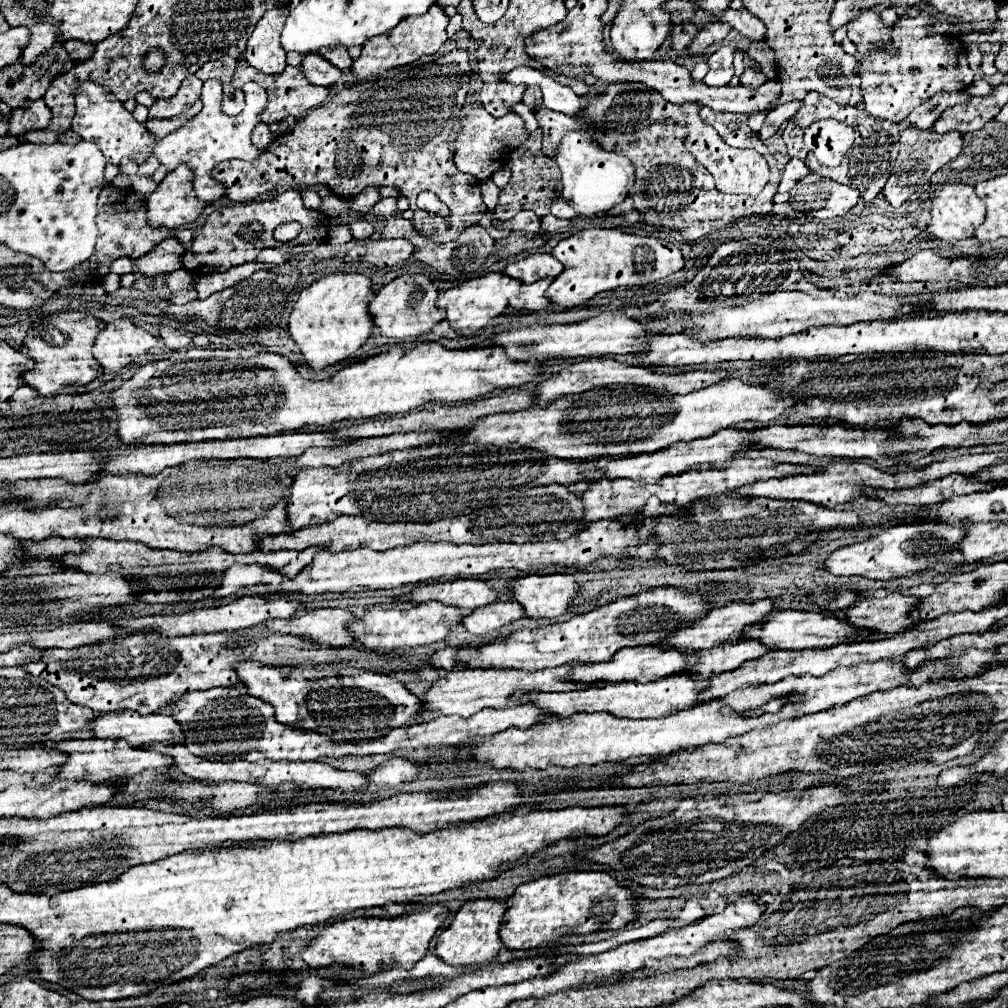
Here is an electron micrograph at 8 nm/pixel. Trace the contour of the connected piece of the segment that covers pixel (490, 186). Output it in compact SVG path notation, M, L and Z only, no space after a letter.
M488 178L488 180L484 180L482 184L480 184L480 188L482 188L482 196L484 196L484 204L488 206L488 210L494 210L494 206L496 206L496 202L498 202L498 194L500 194L500 188Z

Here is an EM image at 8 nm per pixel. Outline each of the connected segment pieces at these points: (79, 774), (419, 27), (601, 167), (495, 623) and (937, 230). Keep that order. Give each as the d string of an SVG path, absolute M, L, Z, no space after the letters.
M60 740L56 742L60 752L68 754L66 764L60 768L58 776L64 780L88 780L88 782L106 782L106 780L122 780L134 774L142 774L146 770L166 774L174 768L174 760L170 756L158 754L154 750L132 748L124 740Z
M430 6L430 10L426 14L406 18L404 22L394 26L388 34L380 34L380 36L370 38L362 46L362 54L360 54L360 58L354 60L350 70L356 74L356 78L364 80L364 78L382 74L382 72L386 72L390 68L410 64L410 62L418 60L424 54L434 54L448 40L446 24L448 24L448 16L444 14L444 10L440 6Z
M584 130L566 134L554 160L560 166L560 174L564 182L564 200L582 216L592 216L592 214L602 216L606 210L620 204L628 196L630 172L634 174L634 168L630 170L628 158L602 150L592 140L592 134Z
M494 602L492 606L484 606L480 610L472 610L464 614L464 628L474 636L486 636L502 626L520 620L524 616L524 608L518 602Z
M944 184L932 202L932 222L926 230L942 240L962 240L974 236L984 216L984 202L972 184Z

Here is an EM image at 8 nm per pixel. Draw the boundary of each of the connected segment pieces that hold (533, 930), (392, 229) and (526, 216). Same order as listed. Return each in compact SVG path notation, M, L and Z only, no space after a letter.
M568 872L558 876L544 876L526 884L520 884L510 898L510 906L500 924L500 938L506 948L512 950L536 950L558 942L566 934L590 934L598 930L616 930L632 922L638 908L632 908L632 894L618 886L618 882L608 872Z
M390 216L390 218L386 220L386 226L384 226L384 230L382 230L382 236L384 236L384 238L406 238L406 240L410 240L410 242L414 244L414 248L416 248L416 250L414 250L416 260L426 262L426 264L430 264L432 268L436 268L438 272L442 272L442 274L446 274L446 276L454 276L454 278L456 278L456 276L462 276L462 278L464 278L464 276L470 276L472 272L476 272L476 270L484 264L486 256L492 252L492 246L494 246L494 240L492 240L490 234L486 232L486 228L480 226L480 224L464 228L464 230L460 232L460 236L458 236L456 240L452 240L452 242L436 244L430 236L418 232L418 230L414 228L412 220L404 220L402 216Z
M520 210L514 218L506 220L504 226L508 230L524 230L524 232L538 232L540 230L540 218L532 210Z

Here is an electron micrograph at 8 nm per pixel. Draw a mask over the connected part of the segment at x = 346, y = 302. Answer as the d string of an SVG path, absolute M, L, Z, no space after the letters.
M328 274L302 290L288 318L288 332L300 346L306 362L312 368L350 358L374 332L374 320L368 312L372 298L372 282L366 274Z

